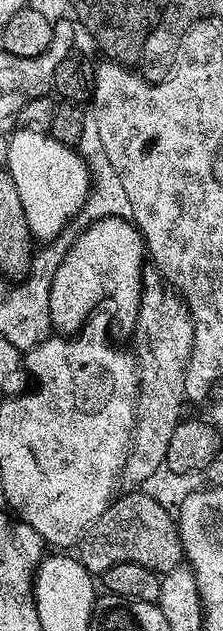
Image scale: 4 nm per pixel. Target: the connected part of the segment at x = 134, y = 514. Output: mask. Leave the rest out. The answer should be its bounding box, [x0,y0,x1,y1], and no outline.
[79,490,182,574]

